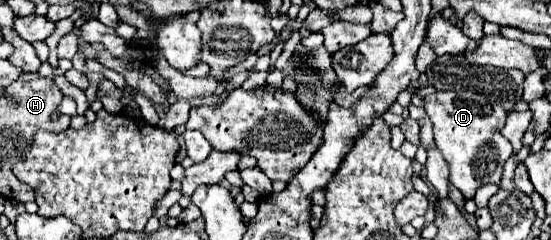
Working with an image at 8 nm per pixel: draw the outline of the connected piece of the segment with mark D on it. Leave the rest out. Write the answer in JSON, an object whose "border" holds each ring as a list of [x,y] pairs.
{"border":[[[436,90],[424,96],[424,110],[434,124],[436,148],[450,166],[450,182],[464,198],[472,198],[482,184],[500,184],[504,162],[512,156],[512,144],[500,134],[506,112],[500,104],[498,108],[488,106],[490,102],[484,96],[468,90],[460,94],[454,90]]]}

